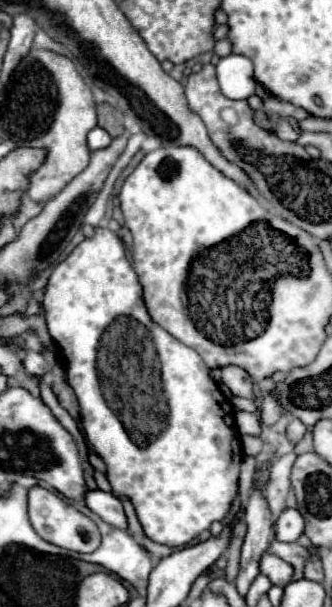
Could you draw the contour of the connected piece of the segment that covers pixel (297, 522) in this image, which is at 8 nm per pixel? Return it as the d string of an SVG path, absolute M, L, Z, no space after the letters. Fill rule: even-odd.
M287 508L275 522L275 540L295 542L303 534L303 516L297 508Z

